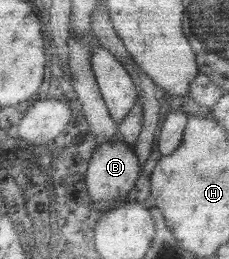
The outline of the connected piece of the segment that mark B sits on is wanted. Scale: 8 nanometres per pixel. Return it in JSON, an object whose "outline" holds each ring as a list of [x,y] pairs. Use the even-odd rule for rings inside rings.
{"outline":[[[121,138],[97,143],[88,160],[84,178],[86,194],[93,203],[93,207],[99,209],[97,211],[105,212],[117,206],[118,203],[123,203],[127,192],[134,187],[135,180],[140,176],[140,168],[131,145]]]}

